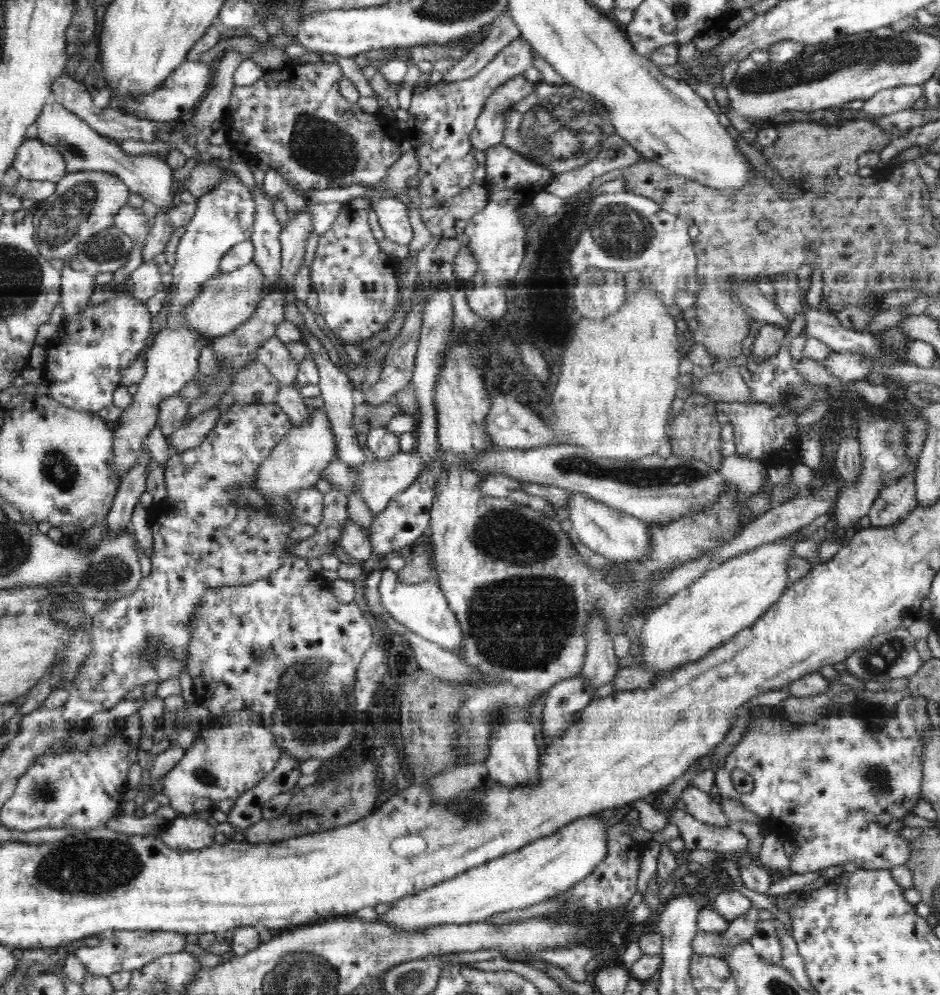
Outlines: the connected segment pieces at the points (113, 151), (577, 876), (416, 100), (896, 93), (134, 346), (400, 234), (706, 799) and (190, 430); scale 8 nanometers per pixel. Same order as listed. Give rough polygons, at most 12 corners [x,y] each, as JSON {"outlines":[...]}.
{"outlines":[[[56,100],[38,137],[68,171],[114,173],[130,192],[168,210],[179,203],[173,170],[125,153]],[[577,818],[378,916],[426,930],[552,899],[608,854]],[[524,37],[478,74],[413,93],[406,138],[417,191],[438,202],[474,183],[470,134],[485,98],[533,67]],[[923,85],[888,87],[865,100],[875,117],[911,108]],[[128,296],[64,319],[42,367],[53,400],[96,414],[144,350]],[[397,198],[372,205],[385,238],[410,244],[407,206]],[[692,782],[680,798],[696,820],[733,827],[713,796]],[[218,406],[168,438],[171,456],[200,445],[216,427]]]}

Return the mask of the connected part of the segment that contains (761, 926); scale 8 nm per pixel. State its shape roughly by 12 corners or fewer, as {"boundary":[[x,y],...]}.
{"boundary":[[760,920],[750,942],[764,961],[782,963],[775,924]]}

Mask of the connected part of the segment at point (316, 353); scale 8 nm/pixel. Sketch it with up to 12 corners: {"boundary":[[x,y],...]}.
{"boundary":[[292,282],[283,294],[285,319],[300,328],[317,364],[321,397],[337,458],[358,469],[367,457],[353,422],[353,386],[306,327]]}

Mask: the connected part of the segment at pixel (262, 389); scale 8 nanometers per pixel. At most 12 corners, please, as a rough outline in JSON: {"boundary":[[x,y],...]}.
{"boundary":[[249,360],[229,388],[238,404],[278,404],[280,383]]}

